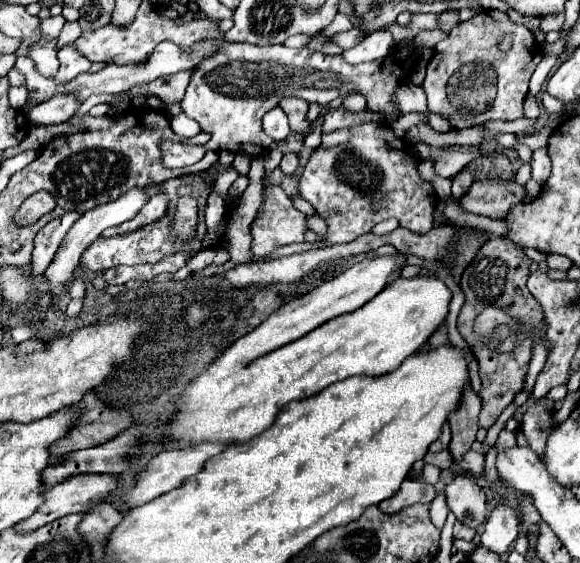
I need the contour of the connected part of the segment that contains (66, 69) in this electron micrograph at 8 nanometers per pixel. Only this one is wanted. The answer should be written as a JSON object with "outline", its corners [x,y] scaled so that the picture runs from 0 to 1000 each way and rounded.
{"outline":[[[116,78],[102,89],[102,110],[105,110],[105,121],[95,135],[95,146],[102,149],[112,149],[126,142],[133,131],[150,128],[157,121],[157,110],[140,92],[133,92],[129,78]]]}

